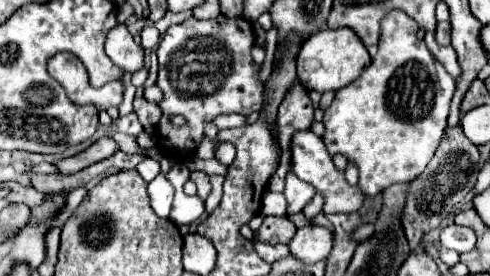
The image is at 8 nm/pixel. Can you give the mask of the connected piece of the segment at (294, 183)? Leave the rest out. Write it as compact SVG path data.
M292 170L286 176L286 188L284 188L284 196L288 200L288 214L296 214L300 212L314 196L314 186L310 186L308 182L302 182Z

